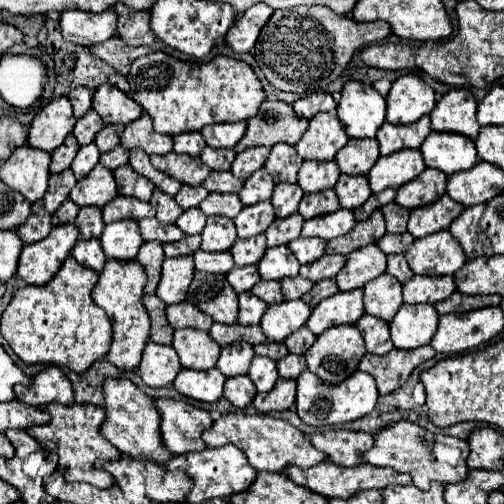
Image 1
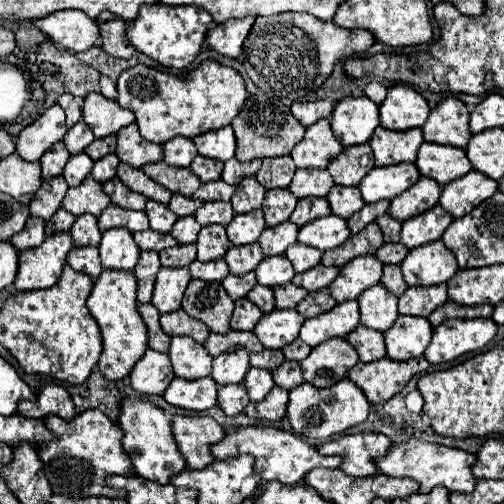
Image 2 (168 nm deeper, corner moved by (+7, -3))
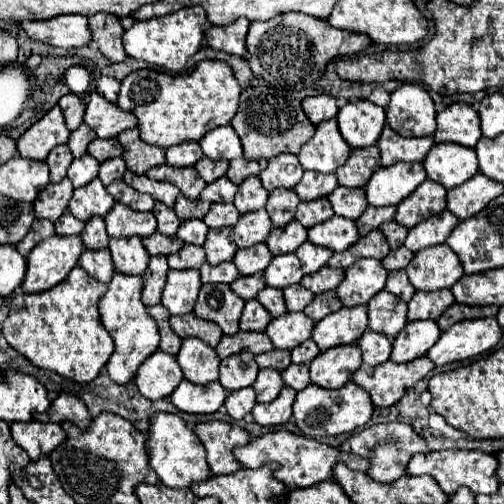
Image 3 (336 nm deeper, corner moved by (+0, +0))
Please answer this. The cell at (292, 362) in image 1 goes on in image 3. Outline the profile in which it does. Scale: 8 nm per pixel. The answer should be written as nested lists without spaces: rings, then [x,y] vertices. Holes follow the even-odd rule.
[[[290,365],[288,369],[282,371],[282,379],[288,387],[302,391],[310,385],[310,375],[308,375],[308,365]]]

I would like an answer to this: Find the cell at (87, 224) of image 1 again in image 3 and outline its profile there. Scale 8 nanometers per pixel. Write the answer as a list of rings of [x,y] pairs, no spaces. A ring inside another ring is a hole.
[[[92,217],[90,221],[86,221],[86,227],[84,227],[80,237],[88,249],[106,249],[108,239],[110,239],[102,217]]]

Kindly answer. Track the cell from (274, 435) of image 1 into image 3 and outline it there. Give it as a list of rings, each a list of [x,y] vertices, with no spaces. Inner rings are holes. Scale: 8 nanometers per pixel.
[[[272,431],[272,433],[266,433],[262,437],[258,437],[256,441],[248,443],[244,447],[234,449],[234,457],[240,461],[242,467],[248,467],[248,469],[256,469],[256,467],[262,467],[262,465],[274,463],[274,461],[280,463],[282,467],[276,471],[276,479],[280,479],[288,489],[296,489],[296,487],[304,489],[304,487],[310,487],[314,483],[322,483],[322,481],[334,479],[334,471],[332,469],[340,461],[346,463],[350,469],[368,471],[368,467],[370,467],[368,459],[364,459],[364,457],[342,453],[336,447],[330,447],[326,443],[320,443],[316,439],[308,439],[308,437],[290,433],[290,431]]]

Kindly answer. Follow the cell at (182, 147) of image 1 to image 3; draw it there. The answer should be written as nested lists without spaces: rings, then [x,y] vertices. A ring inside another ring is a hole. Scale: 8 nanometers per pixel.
[[[182,143],[176,147],[170,147],[166,151],[166,165],[172,167],[192,167],[202,157],[202,149],[198,143]]]

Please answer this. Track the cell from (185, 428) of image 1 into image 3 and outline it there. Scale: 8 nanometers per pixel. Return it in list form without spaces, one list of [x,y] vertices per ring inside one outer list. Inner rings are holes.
[[[210,421],[196,425],[194,431],[206,447],[208,465],[214,475],[230,475],[242,469],[242,465],[232,455],[232,449],[250,443],[252,437],[246,429],[224,421]]]

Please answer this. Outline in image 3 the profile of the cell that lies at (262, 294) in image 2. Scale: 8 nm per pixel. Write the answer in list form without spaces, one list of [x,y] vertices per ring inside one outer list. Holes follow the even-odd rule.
[[[264,287],[258,297],[256,297],[268,311],[272,317],[280,317],[286,313],[286,305],[284,305],[284,295],[280,289],[274,287]]]

